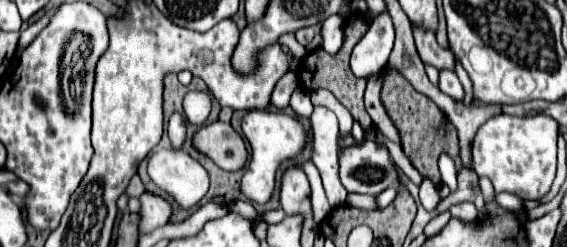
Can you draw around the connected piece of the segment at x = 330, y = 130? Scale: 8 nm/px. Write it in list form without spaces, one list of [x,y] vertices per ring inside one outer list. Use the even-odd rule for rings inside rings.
[[[313,107],[313,113],[309,117],[311,123],[311,135],[309,135],[309,145],[311,145],[311,161],[321,173],[323,187],[329,199],[331,207],[345,205],[347,191],[341,187],[337,179],[337,137],[339,137],[339,123],[333,111],[325,107]]]

